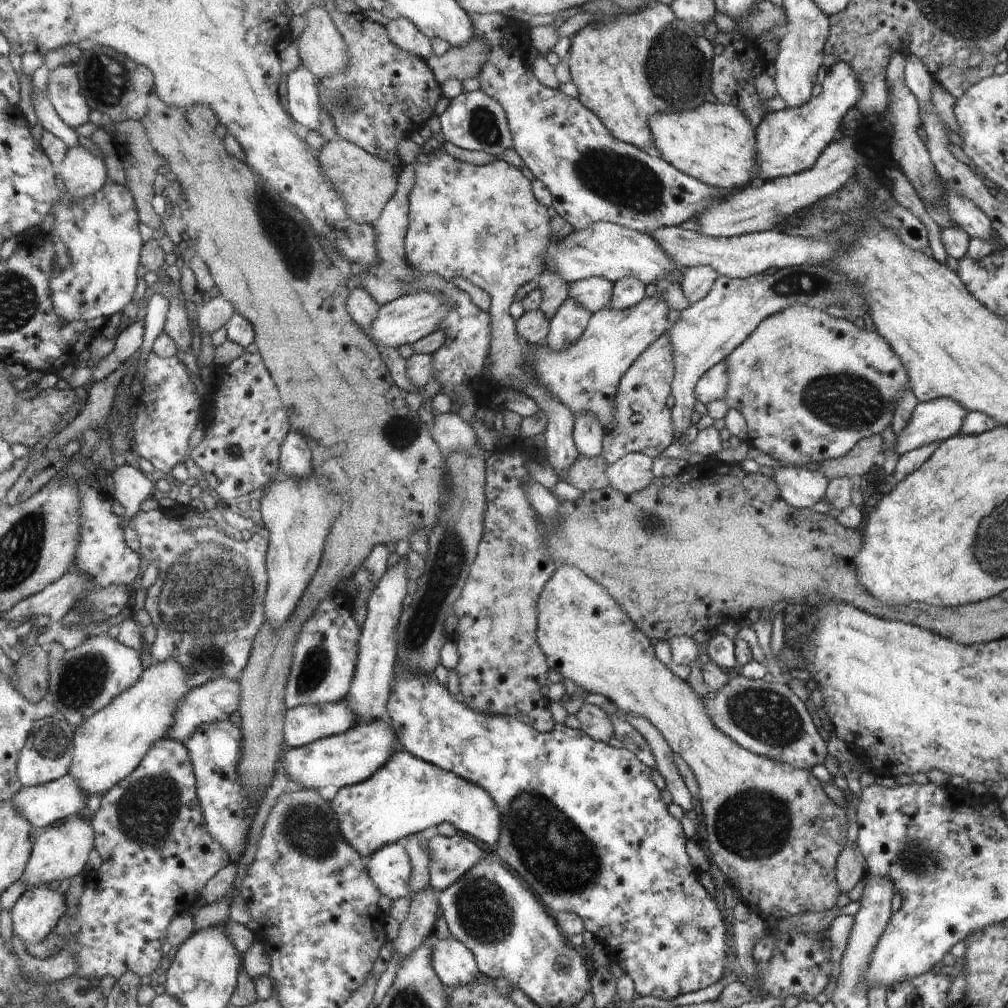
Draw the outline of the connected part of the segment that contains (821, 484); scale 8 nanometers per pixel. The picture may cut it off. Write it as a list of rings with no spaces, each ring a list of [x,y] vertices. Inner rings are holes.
[[[816,467],[774,468],[774,481],[784,501],[794,509],[810,509],[825,496],[826,477]]]

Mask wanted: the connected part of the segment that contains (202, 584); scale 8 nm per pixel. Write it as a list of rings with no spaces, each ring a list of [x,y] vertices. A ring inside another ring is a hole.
[[[176,505],[174,508],[150,510],[150,512],[140,512],[133,520],[133,528],[138,532],[141,539],[142,547],[146,551],[151,551],[154,556],[160,556],[164,563],[157,582],[151,586],[147,592],[147,603],[145,609],[151,614],[153,625],[156,626],[159,635],[152,645],[152,654],[159,663],[168,663],[173,659],[178,660],[180,665],[186,669],[188,683],[191,688],[204,687],[216,679],[238,680],[250,663],[251,649],[254,647],[255,637],[258,635],[260,628],[265,624],[264,617],[264,594],[266,594],[266,548],[269,546],[269,533],[265,527],[259,532],[254,533],[250,540],[243,540],[242,531],[228,525],[223,518],[223,514],[215,510],[207,510],[201,516],[198,516],[196,510],[189,505]],[[215,522],[220,524],[225,530],[221,532],[216,528]]]

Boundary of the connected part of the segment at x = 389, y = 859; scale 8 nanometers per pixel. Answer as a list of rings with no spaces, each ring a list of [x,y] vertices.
[[[398,843],[378,848],[366,860],[367,872],[380,893],[396,901],[410,894],[412,868],[410,855]]]

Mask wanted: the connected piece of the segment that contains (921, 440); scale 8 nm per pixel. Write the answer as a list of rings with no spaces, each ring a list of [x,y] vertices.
[[[948,398],[935,399],[926,403],[920,403],[913,412],[910,422],[896,436],[894,450],[897,455],[924,447],[928,444],[943,443],[959,434],[968,414],[968,410]]]

